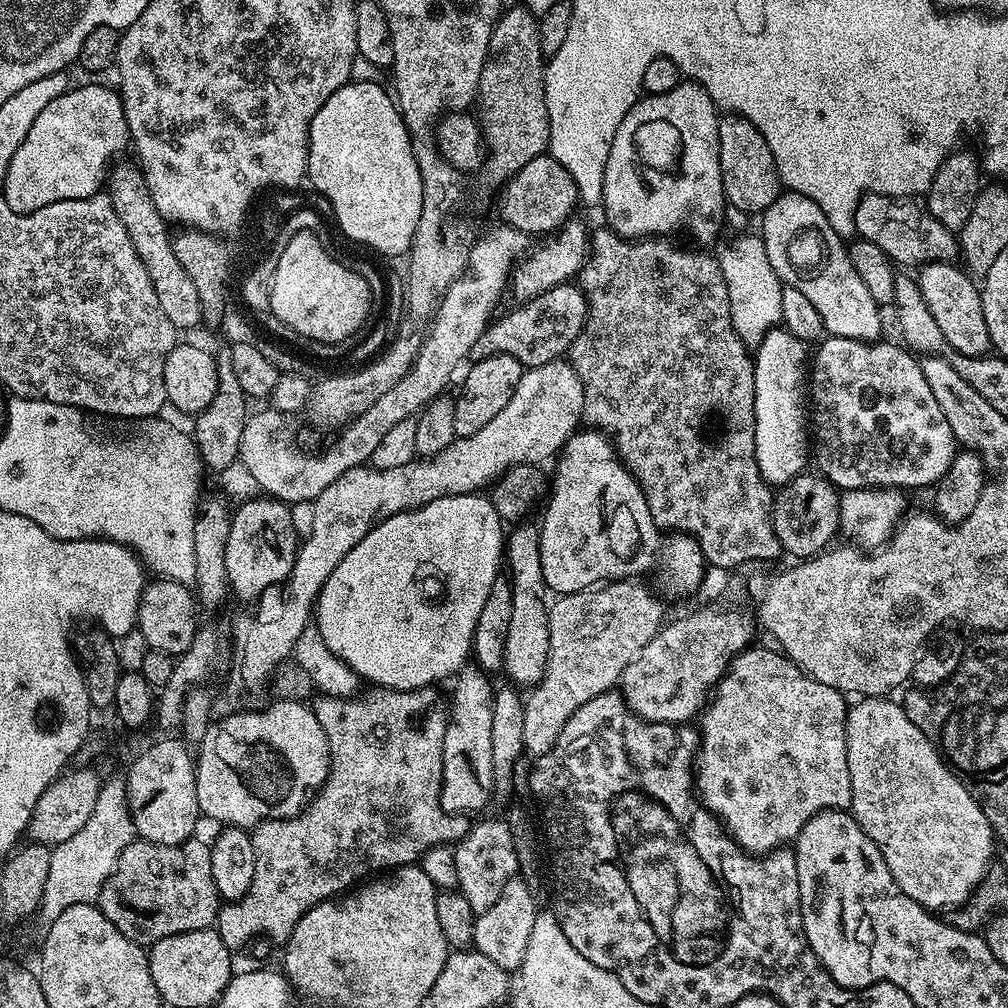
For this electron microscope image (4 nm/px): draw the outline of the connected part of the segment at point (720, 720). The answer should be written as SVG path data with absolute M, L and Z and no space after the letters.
M749 646L740 652L728 669L724 677L716 683L710 699L703 709L698 720L698 747L694 761L694 792L701 804L720 821L725 832L740 845L746 852L763 854L774 852L777 848L795 841L796 835L802 830L806 822L814 814L824 812L827 808L848 810L852 806L852 779L850 770L847 769L847 746L846 746L846 718L849 705L844 704L845 693L837 688L826 686L814 678L810 678L802 669L788 659L783 651L771 652L768 648L756 648Z

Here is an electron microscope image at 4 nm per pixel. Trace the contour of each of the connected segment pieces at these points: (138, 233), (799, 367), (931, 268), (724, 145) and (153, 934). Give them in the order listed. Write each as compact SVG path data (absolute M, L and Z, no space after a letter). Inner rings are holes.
M117 163L111 169L106 181L107 195L112 197L112 205L121 218L123 226L130 234L130 240L138 253L142 264L146 266L146 272L150 276L154 292L158 297L159 306L166 313L177 331L184 332L203 321L201 314L201 302L198 290L195 289L189 272L184 270L178 256L174 254L173 237L167 224L156 212L154 202L150 198L150 190L144 185L144 174L139 167ZM117 166L117 168L116 168ZM170 231L170 232L168 232Z
M775 326L764 334L754 352L755 366L755 460L759 472L771 487L788 484L807 468L812 450L808 409L808 357L805 341L794 337L785 327Z
M949 261L925 263L919 272L916 281L922 290L922 298L946 338L949 349L966 357L985 355L991 345L982 312L981 289L975 279L959 265L956 267L955 263Z
M728 114L718 126L718 154L722 170L724 198L740 212L762 214L780 197L782 185L774 154L766 146L766 138L744 116Z
M139 838L132 841L126 850L118 858L114 870L106 878L106 882L100 891L98 906L114 926L126 938L130 938L135 944L150 946L162 938L170 938L170 934L186 934L190 930L202 930L215 925L218 911L218 897L214 886L214 873L210 871L211 847L203 844L199 838L193 838L166 846L155 844L149 840Z

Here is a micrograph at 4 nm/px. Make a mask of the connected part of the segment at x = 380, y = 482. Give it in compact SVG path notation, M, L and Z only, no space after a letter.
M567 359L551 360L546 362L546 366L534 366L525 370L510 402L506 402L506 406L502 406L502 410L498 410L498 414L494 414L494 418L490 418L490 422L486 422L486 426L482 426L478 434L461 436L438 455L431 458L415 458L404 466L393 469L361 466L346 470L342 478L330 482L330 486L326 486L326 490L322 490L322 494L318 494L318 498L311 501L312 529L299 545L290 583L287 585L289 588L286 590L286 599L300 600L300 604L306 606L315 605L320 589L323 588L326 578L330 578L334 566L338 566L338 562L342 562L342 558L350 554L350 550L354 550L354 546L358 546L362 538L366 538L366 534L374 525L381 524L386 518L399 512L409 512L412 508L421 508L423 504L429 504L443 496L479 493L484 487L487 489L499 480L516 464L536 466L541 463L539 460L551 461L563 449L568 437L577 431L583 412L584 387L578 374Z

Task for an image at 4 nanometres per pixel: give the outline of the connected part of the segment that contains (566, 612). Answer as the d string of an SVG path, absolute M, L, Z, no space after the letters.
M636 578L604 582L583 592L560 596L557 604L551 605L550 654L544 677L524 700L524 746L533 757L554 746L562 726L578 706L586 706L590 698L619 685L626 666L665 623L663 602L640 582Z

